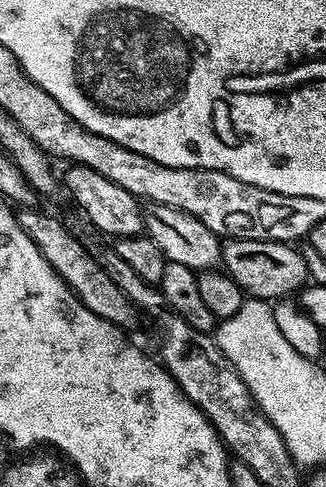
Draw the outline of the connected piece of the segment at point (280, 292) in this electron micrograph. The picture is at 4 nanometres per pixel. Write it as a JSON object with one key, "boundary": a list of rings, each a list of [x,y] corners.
{"boundary":[[[228,240],[222,246],[222,264],[226,274],[246,294],[258,300],[277,301],[296,294],[309,279],[309,271],[302,252],[288,242]]]}

